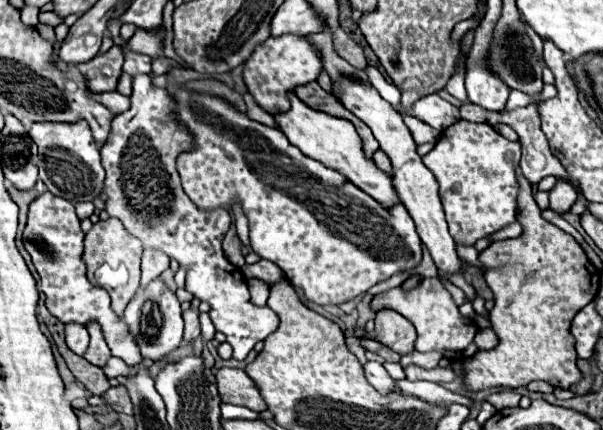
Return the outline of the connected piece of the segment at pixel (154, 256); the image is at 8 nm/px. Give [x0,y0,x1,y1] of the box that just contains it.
[140,249,170,289]

